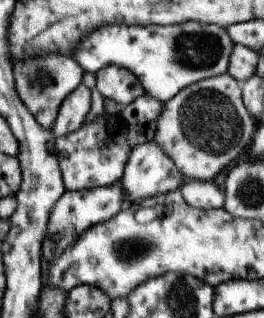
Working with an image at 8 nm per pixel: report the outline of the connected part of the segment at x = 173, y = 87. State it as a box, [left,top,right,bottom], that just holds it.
[71,22,233,103]

